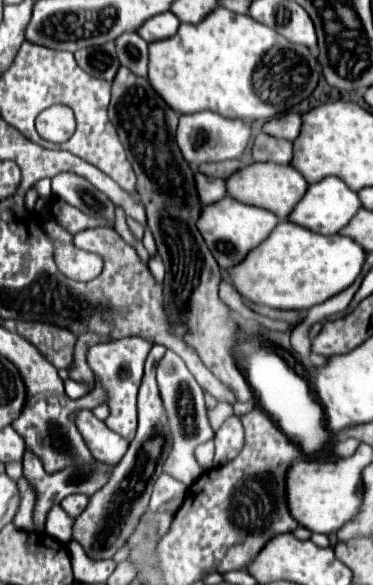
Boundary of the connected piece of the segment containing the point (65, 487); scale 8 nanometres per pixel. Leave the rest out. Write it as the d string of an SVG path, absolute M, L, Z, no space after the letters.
M30 450L24 452L22 462L24 462L24 476L30 480L30 484L36 488L36 494L38 494L36 510L34 510L34 522L36 522L38 530L44 530L46 514L48 514L48 510L50 510L54 504L58 504L58 502L62 502L66 496L78 494L78 492L92 496L94 492L98 492L98 490L106 484L106 480L112 476L112 468L114 468L112 464L104 464L104 462L100 462L100 460L94 460L92 464L68 466L68 468L64 468L64 470L60 470L60 472L46 474L46 472L44 472L44 466L40 464L40 458L38 458L34 452L30 452Z

